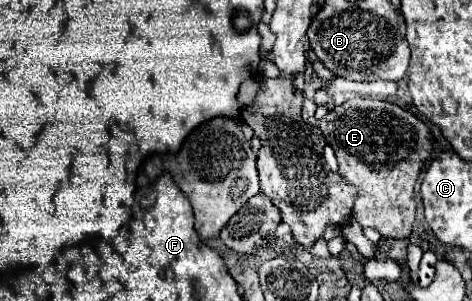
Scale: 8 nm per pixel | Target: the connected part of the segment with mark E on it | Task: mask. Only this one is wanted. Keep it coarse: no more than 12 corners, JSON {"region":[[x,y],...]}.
{"region":[[346,100],[322,120],[352,216],[406,240],[428,124],[392,102]]}

